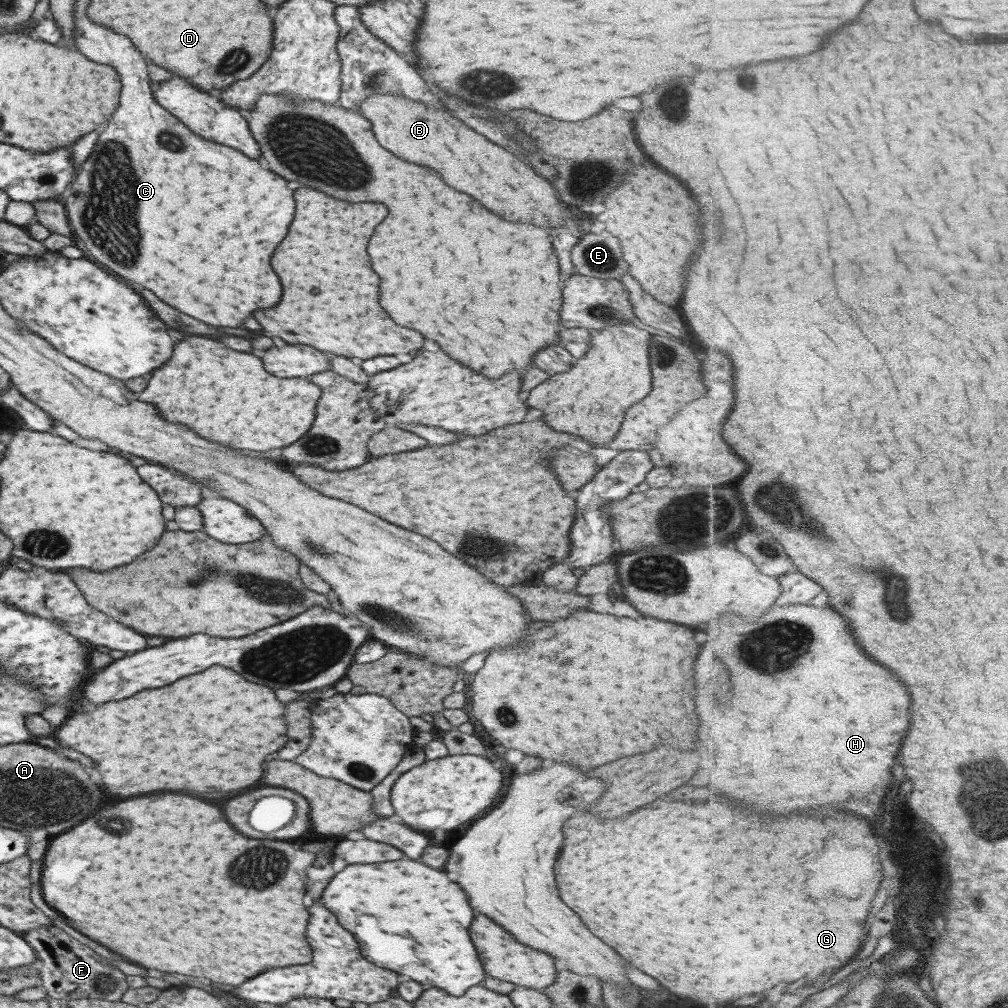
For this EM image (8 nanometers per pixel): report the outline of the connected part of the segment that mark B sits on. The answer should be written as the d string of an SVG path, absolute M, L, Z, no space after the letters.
M373 92L360 102L357 112L370 122L374 139L383 148L405 162L435 170L447 186L473 196L489 212L511 218L513 208L513 220L509 222L535 220L539 228L555 228L555 224L563 222L573 226L567 220L567 212L559 206L555 188L547 180L537 176L531 166L525 166L521 158L485 139L447 110L396 94Z

